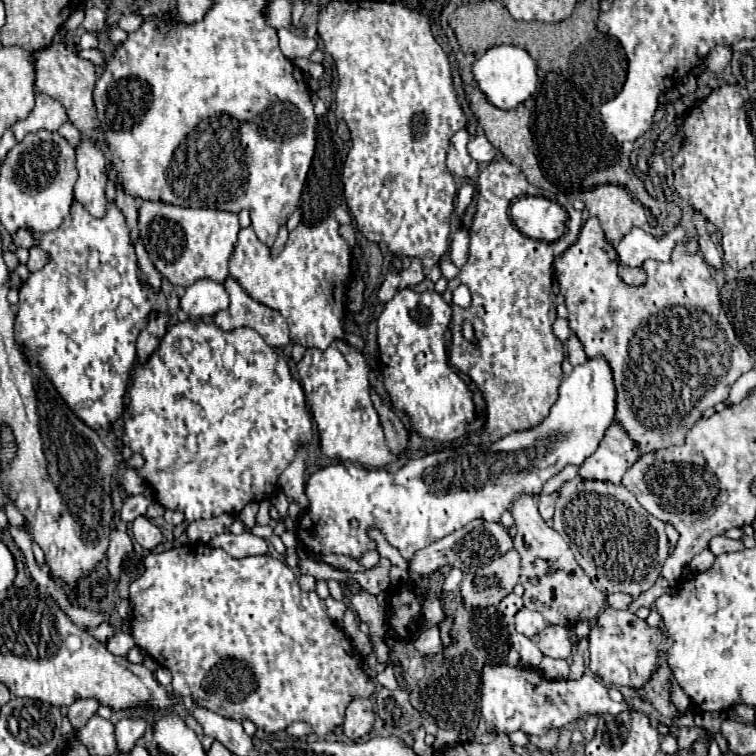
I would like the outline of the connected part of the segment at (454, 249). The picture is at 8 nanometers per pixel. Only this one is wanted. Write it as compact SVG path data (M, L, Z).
M458 227L452 235L452 245L450 245L450 259L452 263L460 269L466 259L468 259L468 229L466 227Z

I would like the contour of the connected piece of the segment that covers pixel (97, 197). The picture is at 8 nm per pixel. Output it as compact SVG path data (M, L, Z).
M82 139L76 147L76 159L78 159L78 181L74 187L74 197L92 213L102 217L106 211L106 159L102 155L102 149Z

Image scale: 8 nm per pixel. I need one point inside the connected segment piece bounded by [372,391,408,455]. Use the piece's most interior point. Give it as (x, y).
(396, 436)

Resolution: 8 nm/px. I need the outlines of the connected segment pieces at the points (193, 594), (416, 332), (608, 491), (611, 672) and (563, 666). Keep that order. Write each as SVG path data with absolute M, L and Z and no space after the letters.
M194 543L184 547L174 547L164 553L150 553L144 561L146 571L130 585L130 603L132 603L132 637L134 643L146 651L158 665L168 667L172 673L172 687L176 695L194 699L200 707L206 707L222 717L244 721L250 719L258 729L264 729L266 733L284 731L294 721L304 721L312 727L312 731L320 737L328 735L336 727L344 723L344 711L354 699L368 699L374 693L374 679L370 679L364 671L362 659L358 651L348 641L346 633L332 623L332 619L326 613L326 601L316 595L316 591L302 591L298 585L296 573L282 561L270 557L270 555L258 555L258 557L244 557L234 559L224 549L212 547L206 543Z
M414 289L398 291L378 317L382 377L392 407L408 417L414 433L436 443L462 437L474 419L472 393L446 359L444 331L450 317L450 305L436 291L416 293Z
M582 477L562 483L558 489L552 529L570 543L582 569L598 589L606 591L606 595L628 593L638 597L654 585L668 557L664 523L654 519L624 485L586 481Z
M606 607L602 615L598 615L598 623L592 627L588 635L590 643L590 669L612 685L626 687L642 687L652 671L656 669L656 645L664 639L664 633L656 627L648 627L646 621L638 619L630 611L618 611Z
M544 657L542 661L542 673L548 681L564 681L568 677L570 665L564 659L552 659L552 657Z

